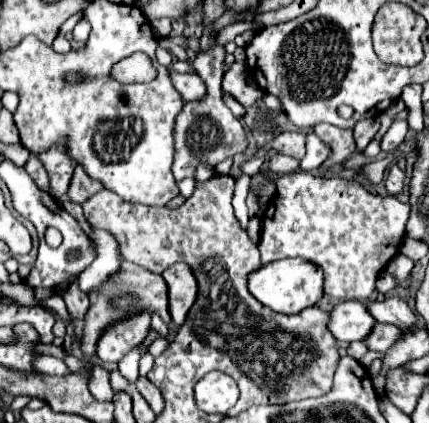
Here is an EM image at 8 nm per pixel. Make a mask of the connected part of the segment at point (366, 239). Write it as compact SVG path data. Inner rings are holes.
M298 170L276 178L276 196L262 216L262 264L302 256L326 274L326 294L366 302L378 274L398 256L410 206L394 196L374 196L356 178L320 178Z

